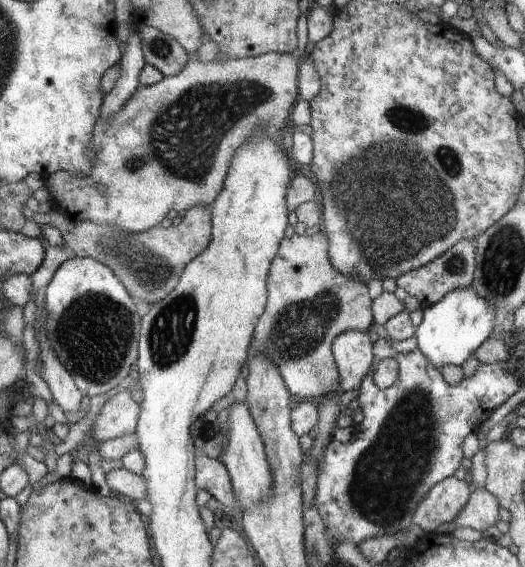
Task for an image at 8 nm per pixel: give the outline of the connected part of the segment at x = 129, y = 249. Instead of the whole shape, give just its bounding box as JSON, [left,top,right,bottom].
[33,205,211,309]

